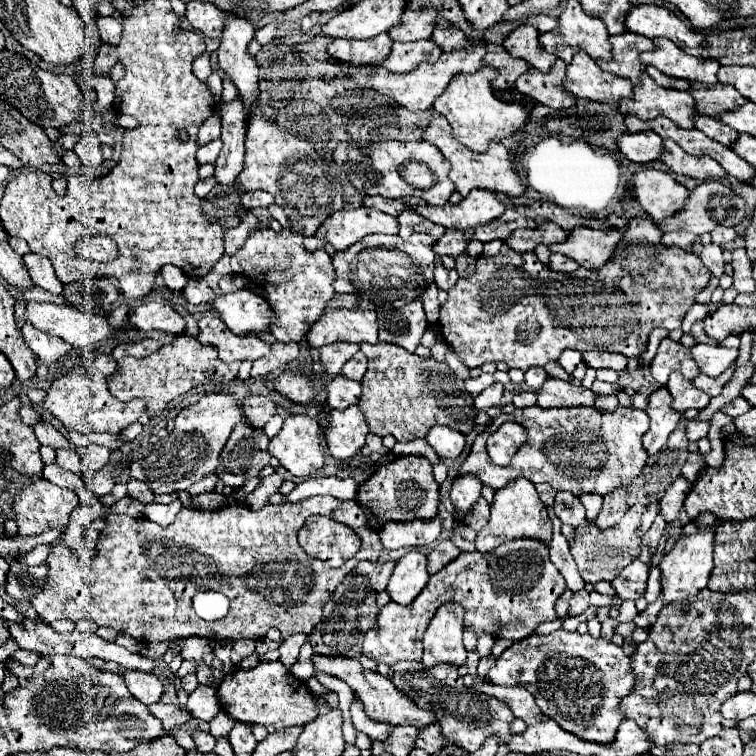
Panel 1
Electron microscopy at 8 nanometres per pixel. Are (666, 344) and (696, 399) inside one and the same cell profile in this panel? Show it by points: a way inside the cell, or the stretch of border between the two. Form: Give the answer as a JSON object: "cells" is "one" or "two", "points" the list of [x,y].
{"cells":"two","points":[[665,387],[665,385],[668,383],[669,377],[671,376],[671,373],[675,371],[680,371],[688,380],[693,381]]}

